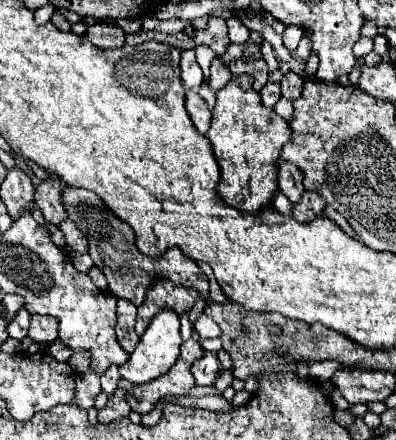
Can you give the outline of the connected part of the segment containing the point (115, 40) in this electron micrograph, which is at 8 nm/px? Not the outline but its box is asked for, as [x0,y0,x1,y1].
[86,23,126,49]

